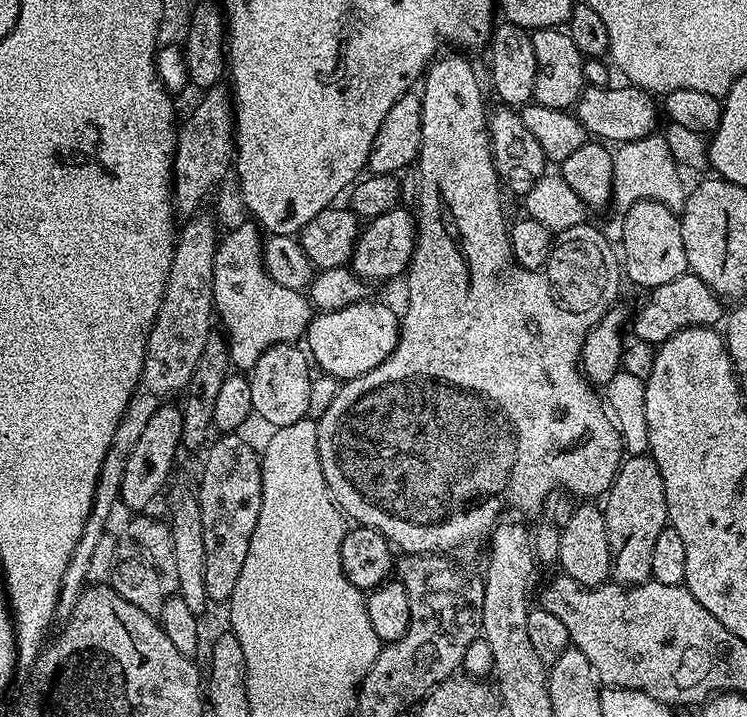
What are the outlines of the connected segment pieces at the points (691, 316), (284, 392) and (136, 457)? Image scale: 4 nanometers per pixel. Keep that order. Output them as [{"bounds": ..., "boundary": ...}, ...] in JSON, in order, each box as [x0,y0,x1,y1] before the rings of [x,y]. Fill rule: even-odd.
[{"bounds":[630,272,726,346],"boundary":[[[683,272],[674,282],[666,282],[666,286],[658,286],[647,293],[648,296],[640,304],[640,309],[636,312],[636,317],[631,317],[630,332],[635,339],[646,342],[653,346],[665,344],[678,330],[686,328],[710,328],[719,325],[725,315],[726,308],[721,297],[702,282],[692,272]]]},{"bounds":[248,344,313,429],"boundary":[[[272,344],[262,354],[262,358],[258,358],[248,376],[253,413],[272,424],[273,429],[294,426],[294,422],[308,416],[313,375],[309,357],[303,347],[296,344]]]},{"bounds":[119,403,182,514],"boundary":[[[175,403],[163,404],[146,422],[142,429],[142,438],[138,438],[134,450],[130,450],[130,458],[126,458],[126,470],[122,474],[119,503],[133,508],[133,513],[140,514],[156,495],[165,491],[172,475],[172,467],[176,464],[176,455],[182,452],[182,411],[175,408]]]}]

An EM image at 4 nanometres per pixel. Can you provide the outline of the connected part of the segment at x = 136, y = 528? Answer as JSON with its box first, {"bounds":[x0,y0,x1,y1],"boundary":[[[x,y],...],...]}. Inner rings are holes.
{"bounds":[108,515,178,619],"boundary":[[[148,515],[133,517],[122,534],[117,535],[108,582],[120,597],[159,619],[162,607],[169,598],[178,594],[178,571],[169,525]]]}

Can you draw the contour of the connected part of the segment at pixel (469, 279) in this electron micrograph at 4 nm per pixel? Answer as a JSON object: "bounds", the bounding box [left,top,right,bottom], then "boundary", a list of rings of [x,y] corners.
{"bounds":[316,54,622,554],"boundary":[[[452,54],[456,56],[444,56],[432,61],[428,66],[427,72],[422,77],[422,85],[424,84],[424,92],[419,93],[420,105],[422,106],[422,142],[420,143],[420,154],[418,157],[418,179],[420,182],[420,199],[418,207],[415,209],[414,215],[416,217],[416,249],[412,255],[412,261],[408,264],[406,273],[406,281],[408,280],[408,309],[402,312],[400,316],[400,341],[396,343],[396,349],[390,354],[390,358],[386,358],[386,362],[382,362],[374,370],[370,370],[366,374],[362,374],[353,380],[343,381],[336,389],[336,397],[334,402],[330,402],[330,410],[326,410],[326,414],[322,414],[318,418],[316,425],[316,433],[318,434],[318,458],[322,462],[322,474],[328,483],[328,491],[332,493],[333,500],[336,501],[341,512],[349,521],[355,522],[357,525],[373,528],[378,530],[391,542],[401,553],[411,554],[413,552],[435,552],[437,550],[452,550],[448,548],[460,548],[463,544],[472,544],[475,540],[482,541],[492,535],[492,529],[495,528],[498,521],[501,519],[500,511],[503,510],[507,504],[517,504],[524,512],[532,512],[556,487],[561,484],[568,492],[573,492],[576,496],[584,496],[580,498],[596,498],[592,496],[603,497],[612,488],[612,483],[616,481],[616,474],[620,470],[622,463],[622,441],[620,439],[619,431],[610,419],[609,413],[606,411],[605,405],[602,403],[601,397],[598,395],[597,389],[589,384],[584,379],[583,373],[580,371],[578,365],[580,362],[580,351],[586,342],[586,334],[608,313],[609,308],[617,303],[616,295],[620,292],[620,280],[622,281],[621,273],[611,264],[608,259],[611,258],[612,252],[608,249],[610,243],[609,237],[603,231],[600,232],[596,228],[585,227],[583,229],[584,237],[580,241],[572,240],[569,244],[559,245],[558,260],[560,256],[560,280],[568,287],[568,292],[572,297],[569,300],[556,300],[556,292],[552,289],[550,281],[544,277],[543,271],[531,272],[525,268],[517,268],[513,258],[512,251],[510,250],[510,242],[508,241],[509,225],[504,224],[504,212],[500,209],[500,187],[502,181],[500,176],[496,173],[495,164],[492,161],[491,142],[489,140],[489,113],[484,113],[484,95],[480,86],[475,82],[475,70],[473,68],[473,61],[468,61],[464,54]]]}

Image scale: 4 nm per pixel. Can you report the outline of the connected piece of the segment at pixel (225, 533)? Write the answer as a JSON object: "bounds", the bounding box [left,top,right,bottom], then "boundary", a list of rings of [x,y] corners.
{"bounds":[196,432,261,604],"boundary":[[[236,432],[223,433],[209,445],[196,490],[206,554],[204,584],[209,601],[214,604],[227,603],[232,596],[261,512],[261,459],[239,436]]]}

